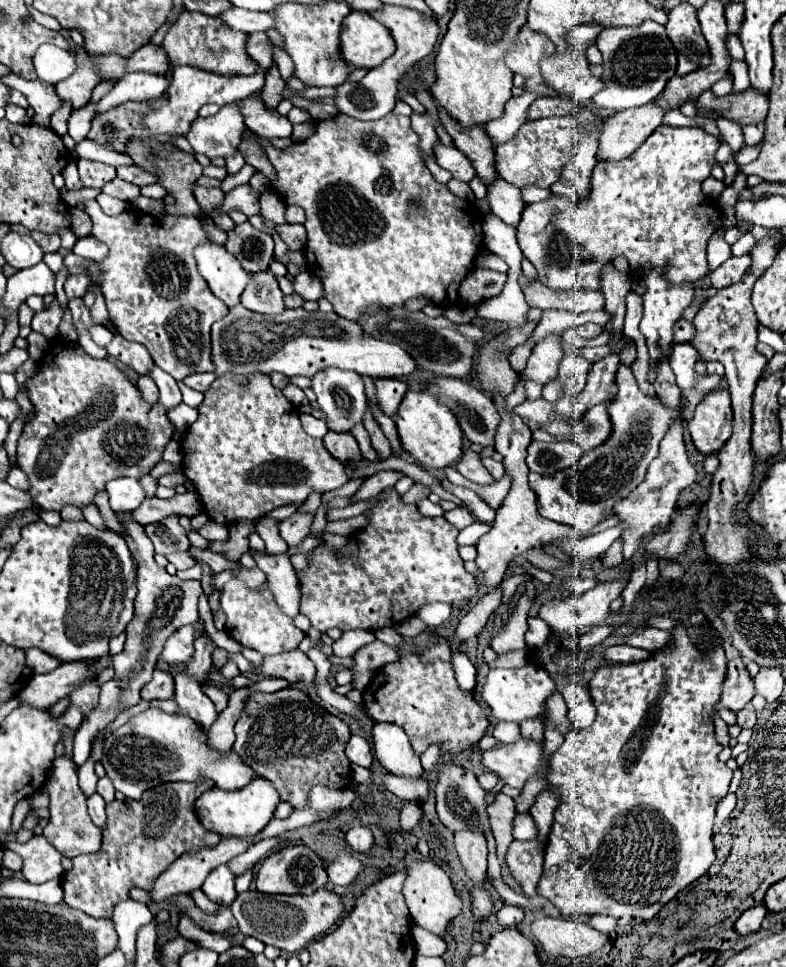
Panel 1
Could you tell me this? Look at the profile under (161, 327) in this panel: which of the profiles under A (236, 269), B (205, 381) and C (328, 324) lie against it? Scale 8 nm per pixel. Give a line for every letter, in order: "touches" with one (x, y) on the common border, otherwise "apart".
A: touches (203, 277)
B: touches (197, 372)
C: touches (210, 340)

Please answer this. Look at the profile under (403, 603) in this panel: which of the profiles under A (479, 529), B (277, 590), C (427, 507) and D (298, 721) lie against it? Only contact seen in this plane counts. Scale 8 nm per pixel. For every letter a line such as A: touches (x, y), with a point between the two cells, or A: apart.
A: touches (457, 537)
B: touches (297, 590)
C: touches (424, 514)
D: apart

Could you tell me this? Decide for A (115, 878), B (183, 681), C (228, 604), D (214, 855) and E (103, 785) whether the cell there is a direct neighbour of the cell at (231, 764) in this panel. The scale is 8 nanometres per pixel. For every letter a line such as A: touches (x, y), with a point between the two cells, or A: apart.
A: touches (164, 782)
B: touches (193, 720)
C: apart
D: apart
E: touches (111, 782)

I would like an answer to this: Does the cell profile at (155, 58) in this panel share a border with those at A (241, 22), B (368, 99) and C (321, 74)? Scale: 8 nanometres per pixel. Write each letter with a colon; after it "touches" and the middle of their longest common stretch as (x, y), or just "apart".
A: apart
B: apart
C: apart

